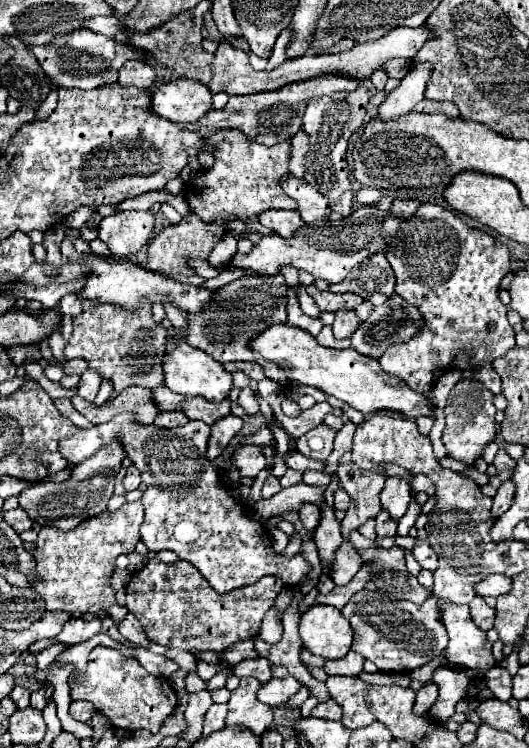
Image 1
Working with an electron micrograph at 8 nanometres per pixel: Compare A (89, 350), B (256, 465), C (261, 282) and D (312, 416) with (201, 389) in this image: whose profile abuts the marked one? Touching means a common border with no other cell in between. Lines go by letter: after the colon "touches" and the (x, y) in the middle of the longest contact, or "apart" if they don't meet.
A: touches (163, 360)
B: apart
C: touches (196, 348)
D: apart

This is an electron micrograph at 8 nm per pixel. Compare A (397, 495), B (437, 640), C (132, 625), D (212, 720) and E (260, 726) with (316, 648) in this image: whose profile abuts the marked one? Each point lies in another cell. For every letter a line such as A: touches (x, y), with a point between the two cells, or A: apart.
A: apart
B: touches (351, 626)
C: apart
D: apart
E: apart

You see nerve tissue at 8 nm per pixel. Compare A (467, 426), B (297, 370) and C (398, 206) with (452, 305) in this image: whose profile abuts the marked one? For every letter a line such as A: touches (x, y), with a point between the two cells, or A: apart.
A: touches (484, 385)
B: touches (398, 377)
C: touches (413, 213)

